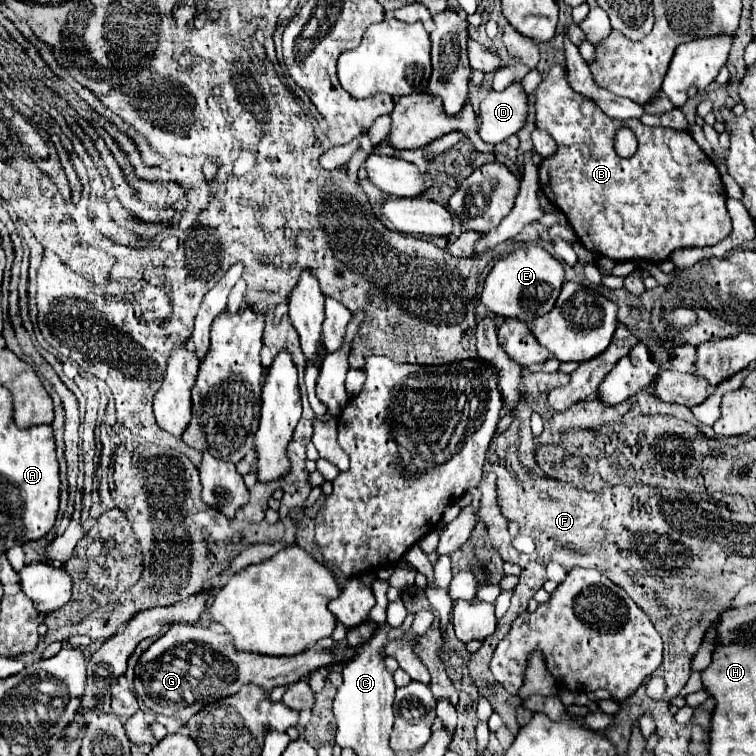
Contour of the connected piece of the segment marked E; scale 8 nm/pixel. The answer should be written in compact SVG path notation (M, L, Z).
M526 246L514 250L512 254L500 258L494 264L484 282L482 304L504 318L520 318L526 322L534 322L534 318L540 318L542 314L548 314L554 308L562 284L564 284L562 264L542 246Z

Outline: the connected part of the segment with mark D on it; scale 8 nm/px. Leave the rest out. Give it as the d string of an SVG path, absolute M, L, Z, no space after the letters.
M510 84L502 92L490 90L490 94L480 104L480 118L482 118L480 138L484 142L498 144L498 142L504 142L508 136L518 134L524 128L526 118L528 118L528 94L526 94L524 86L522 84Z

